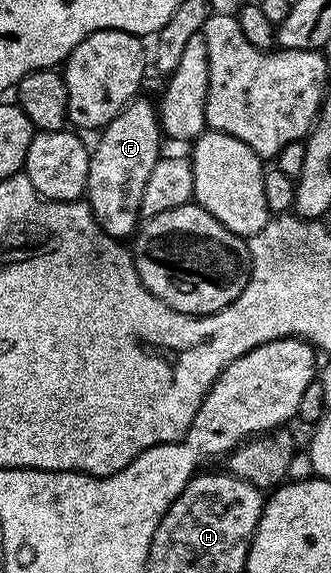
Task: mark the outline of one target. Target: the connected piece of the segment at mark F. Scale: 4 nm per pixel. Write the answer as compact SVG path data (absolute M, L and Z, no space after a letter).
M132 99L108 125L103 126L98 134L99 142L90 150L85 200L91 206L96 223L116 239L130 238L140 228L141 195L145 195L145 182L149 180L149 171L153 171L153 163L161 156L161 126L156 106L139 100Z

